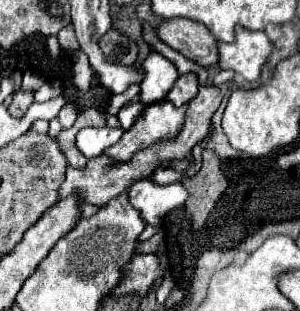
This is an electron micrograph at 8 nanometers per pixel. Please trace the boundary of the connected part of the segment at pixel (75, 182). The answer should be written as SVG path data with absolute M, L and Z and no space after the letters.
M230 82L222 84L222 86L200 86L196 98L190 100L188 110L186 110L186 120L180 128L180 132L174 138L156 142L154 146L148 146L146 150L140 150L130 162L110 162L110 158L106 158L106 154L88 160L88 164L84 168L72 168L68 166L66 170L66 180L60 186L60 198L66 198L74 192L80 192L82 202L92 202L98 206L104 206L108 200L120 196L126 192L126 186L130 186L130 182L138 182L144 178L150 178L156 168L168 168L174 160L184 160L192 148L196 144L200 144L208 132L210 132L210 124L212 124L212 116L220 106L220 100L224 98L224 94L230 90Z

